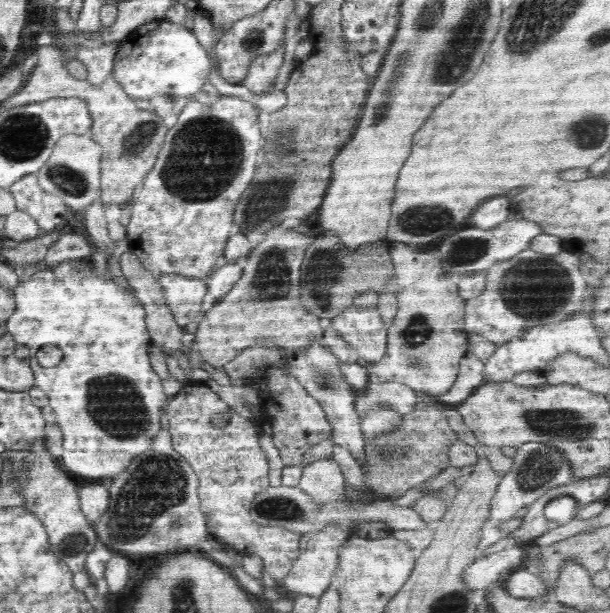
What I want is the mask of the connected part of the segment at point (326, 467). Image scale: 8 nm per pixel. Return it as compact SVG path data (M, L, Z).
M309 459L303 465L303 474L297 486L311 495L317 503L343 499L347 486L343 473L333 459Z

